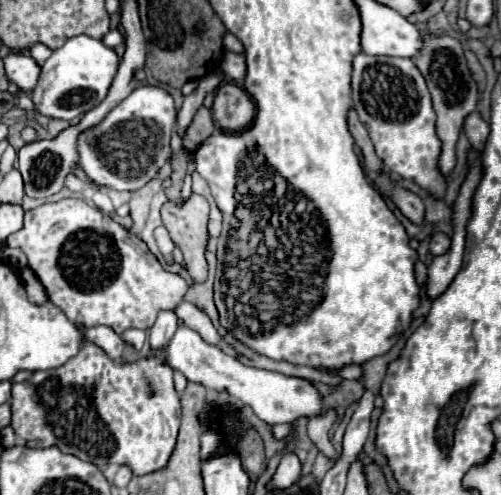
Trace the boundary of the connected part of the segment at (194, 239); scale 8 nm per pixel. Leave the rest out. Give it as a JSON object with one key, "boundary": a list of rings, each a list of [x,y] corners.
{"boundary":[[[190,194],[186,202],[174,202],[168,200],[162,206],[162,222],[166,226],[166,230],[170,232],[170,238],[174,240],[174,244],[182,250],[184,254],[184,262],[188,266],[188,274],[192,276],[194,282],[206,282],[206,274],[208,274],[208,266],[204,260],[204,248],[208,242],[206,236],[206,222],[208,222],[208,202],[204,196],[200,194]]]}

